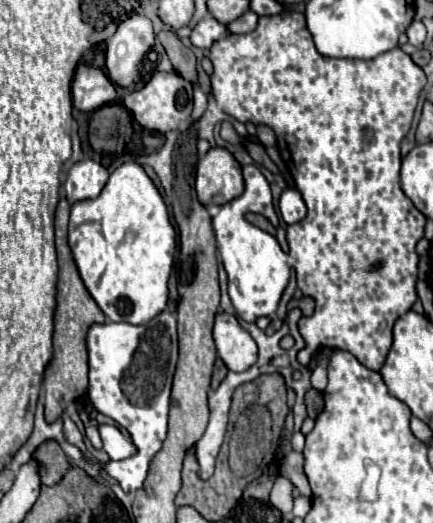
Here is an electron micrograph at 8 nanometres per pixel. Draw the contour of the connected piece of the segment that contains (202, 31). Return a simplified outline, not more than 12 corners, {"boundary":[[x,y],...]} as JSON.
{"boundary":[[202,18],[190,34],[196,48],[210,48],[226,36],[226,26]]}

